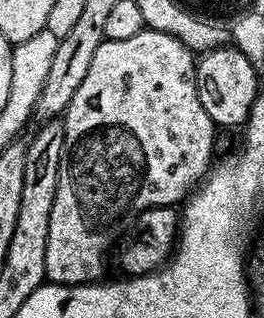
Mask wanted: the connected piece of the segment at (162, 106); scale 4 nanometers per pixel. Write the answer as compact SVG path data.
M145 28L132 39L102 41L96 55L92 55L92 67L88 67L84 83L76 87L76 95L72 95L64 114L64 147L48 223L46 281L89 285L103 280L102 260L110 249L114 209L145 211L185 202L215 160L214 132L214 120L204 111L196 91L195 54L180 39Z

